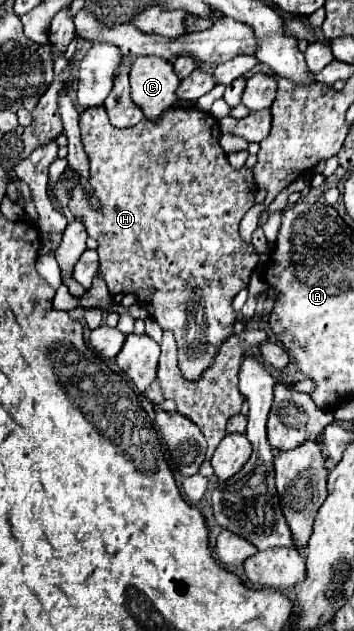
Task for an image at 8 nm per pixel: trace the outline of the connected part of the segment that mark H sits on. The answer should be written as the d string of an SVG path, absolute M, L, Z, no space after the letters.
M96 107L96 109L86 109L82 115L80 115L80 131L82 131L82 143L84 143L84 149L90 157L90 185L94 187L94 197L100 201L100 209L94 209L90 207L88 199L86 199L86 193L78 181L78 175L70 169L66 169L76 187L74 187L74 193L72 193L72 199L68 203L70 211L76 215L76 217L82 217L84 223L86 223L86 229L88 229L88 235L92 239L98 241L98 255L100 255L100 271L102 271L102 277L106 279L108 283L108 289L116 295L116 293L134 293L140 301L140 305L150 313L150 317L162 327L162 329L170 329L176 337L176 345L178 345L178 369L182 371L182 377L184 379L200 379L202 377L202 371L206 371L206 367L210 367L214 355L218 353L218 347L222 347L222 343L234 335L234 323L236 323L236 313L232 309L232 299L236 297L238 291L246 289L248 287L248 281L250 281L250 275L254 273L260 257L258 257L258 251L254 249L252 243L246 243L242 241L240 233L238 233L238 225L244 217L244 213L256 205L254 197L256 197L256 183L254 183L254 175L252 175L252 169L248 167L242 167L242 169L234 169L228 159L226 159L226 153L222 151L218 139L220 139L220 125L218 121L212 117L212 113L204 113L196 107L190 107L190 109L184 109L184 107L172 107L168 109L160 121L148 121L148 119L142 119L136 127L130 127L130 129L116 129L110 125L108 121L108 115L106 115L106 109L104 107Z

